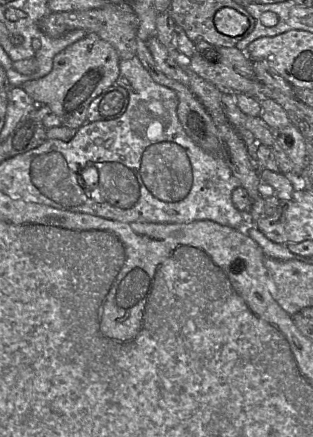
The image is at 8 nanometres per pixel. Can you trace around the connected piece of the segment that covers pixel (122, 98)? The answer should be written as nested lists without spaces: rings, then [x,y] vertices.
[[[114,83],[90,103],[87,110],[87,122],[116,119],[125,112],[128,103],[127,90]]]

